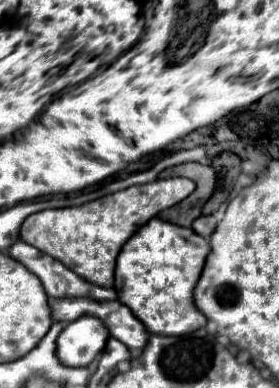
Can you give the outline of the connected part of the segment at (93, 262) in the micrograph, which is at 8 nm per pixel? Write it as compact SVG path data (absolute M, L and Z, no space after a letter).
M167 178L167 180L155 180L141 186L131 186L127 190L103 196L83 206L43 210L43 212L31 214L23 222L21 240L53 256L75 274L89 280L91 284L113 288L115 260L117 260L117 254L121 252L121 246L137 232L139 226L147 224L161 210L179 204L193 190L195 190L195 184L187 178Z

